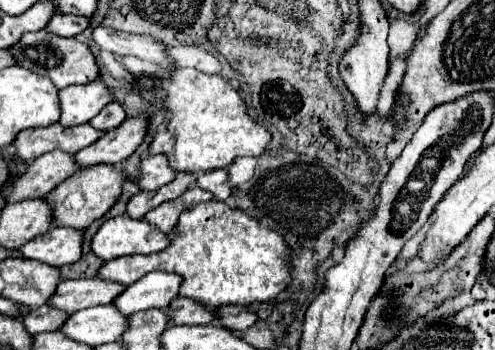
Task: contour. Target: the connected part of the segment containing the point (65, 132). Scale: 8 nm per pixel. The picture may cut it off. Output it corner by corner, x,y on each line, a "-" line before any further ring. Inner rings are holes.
50,124
44,128
30,128
22,130
16,138
16,156
20,160
34,160
46,152
52,150
64,150
68,154
76,154
82,148
90,146
96,142
104,132
92,128
90,124
80,124
80,126
60,126
60,124

